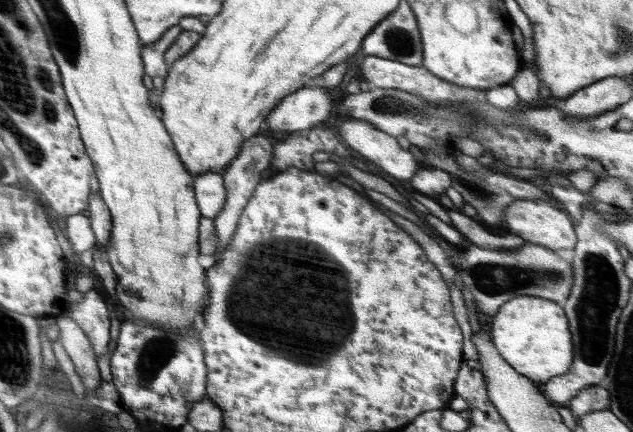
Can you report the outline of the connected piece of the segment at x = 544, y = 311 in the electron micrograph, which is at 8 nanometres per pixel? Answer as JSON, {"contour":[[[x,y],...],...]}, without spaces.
{"contour":[[[518,296],[502,304],[490,330],[492,344],[516,372],[538,385],[566,374],[573,359],[569,322],[561,304],[534,296]]]}

